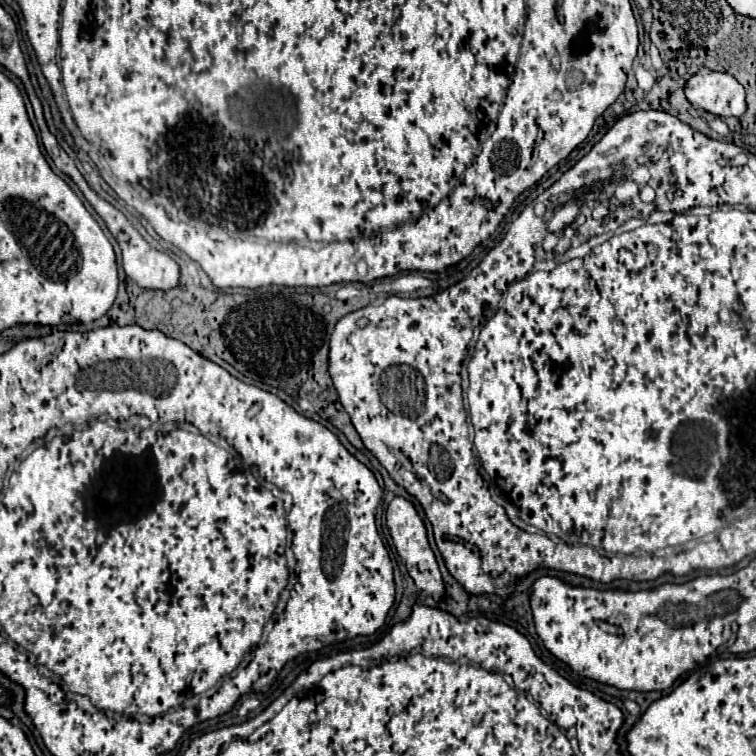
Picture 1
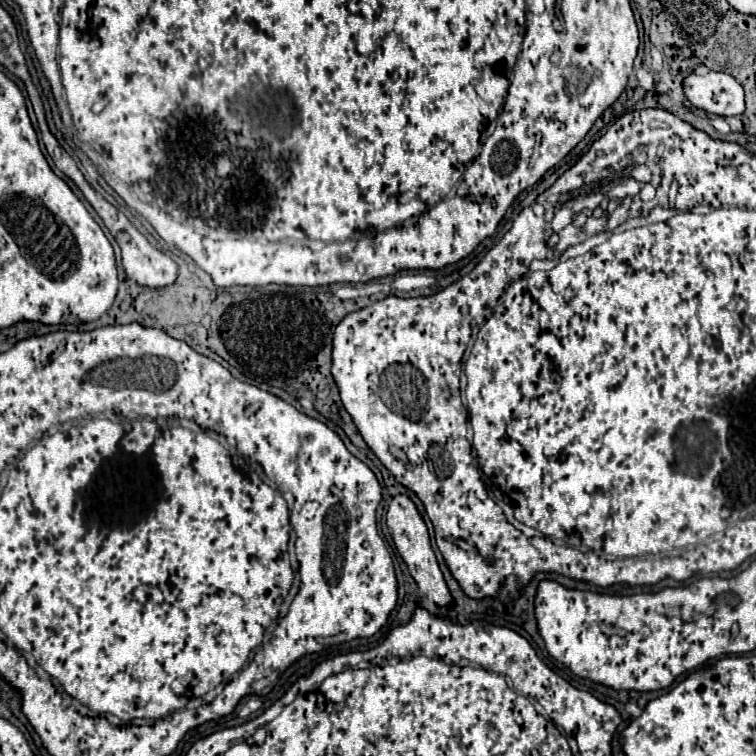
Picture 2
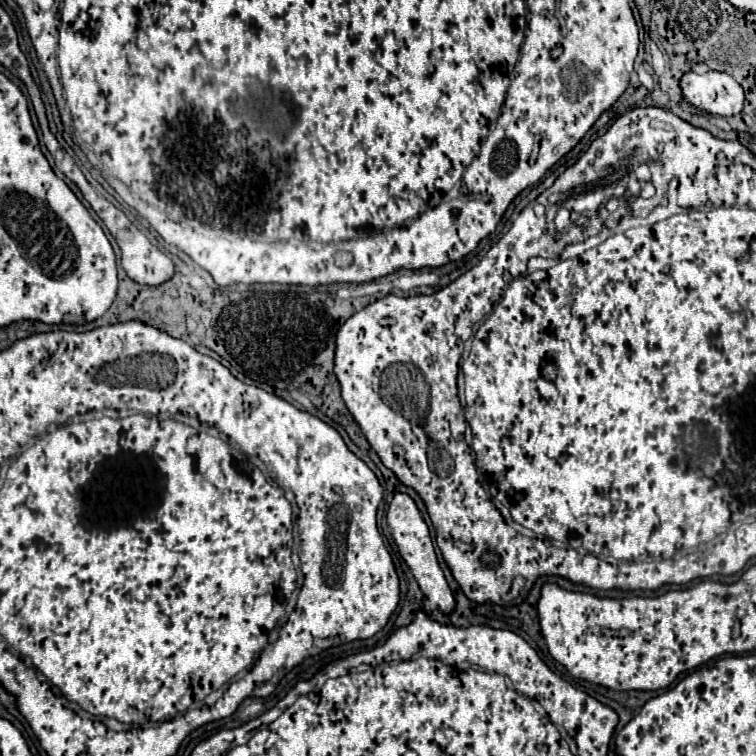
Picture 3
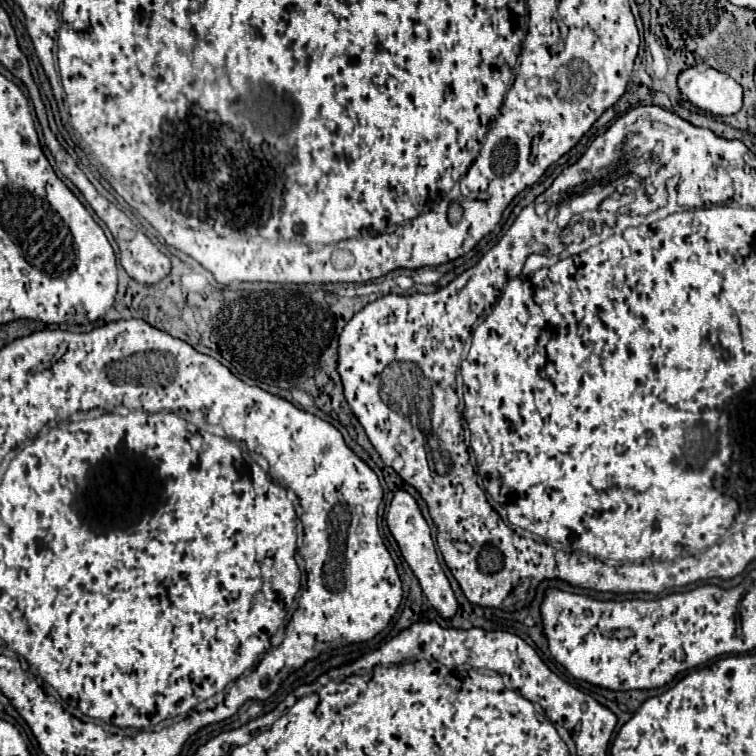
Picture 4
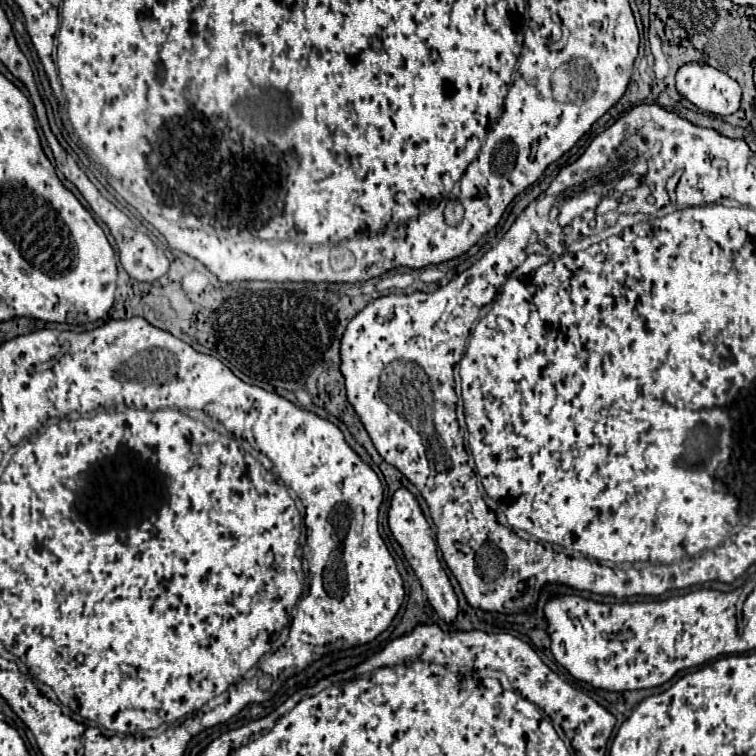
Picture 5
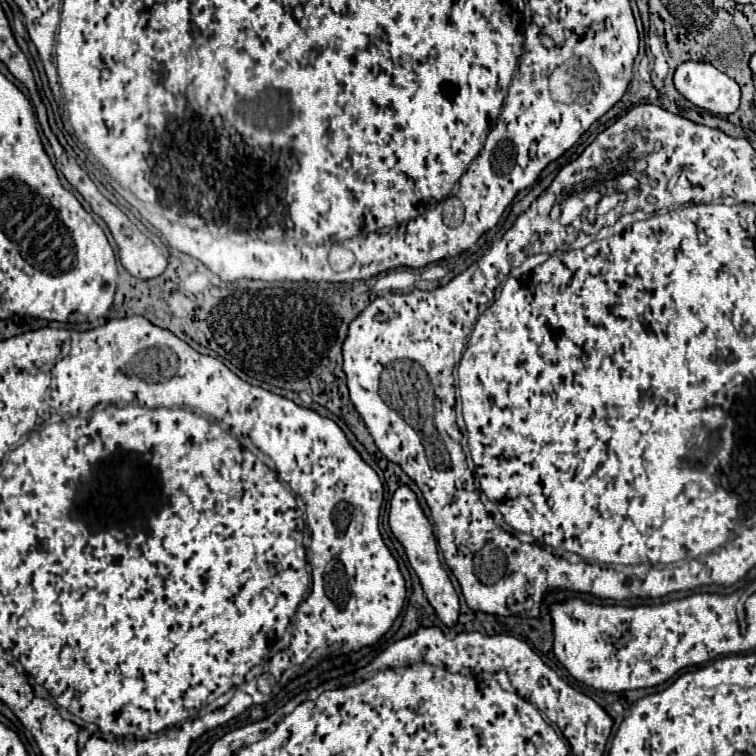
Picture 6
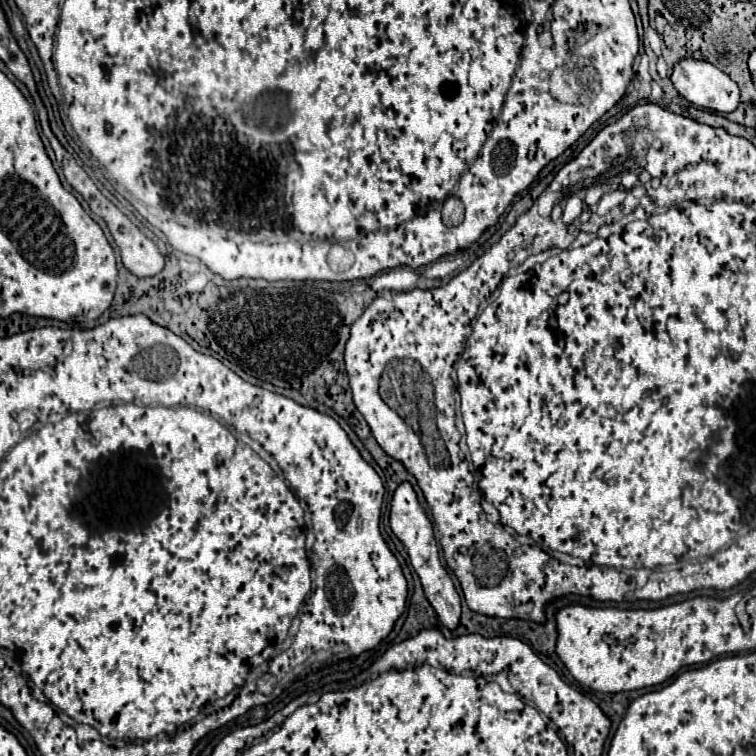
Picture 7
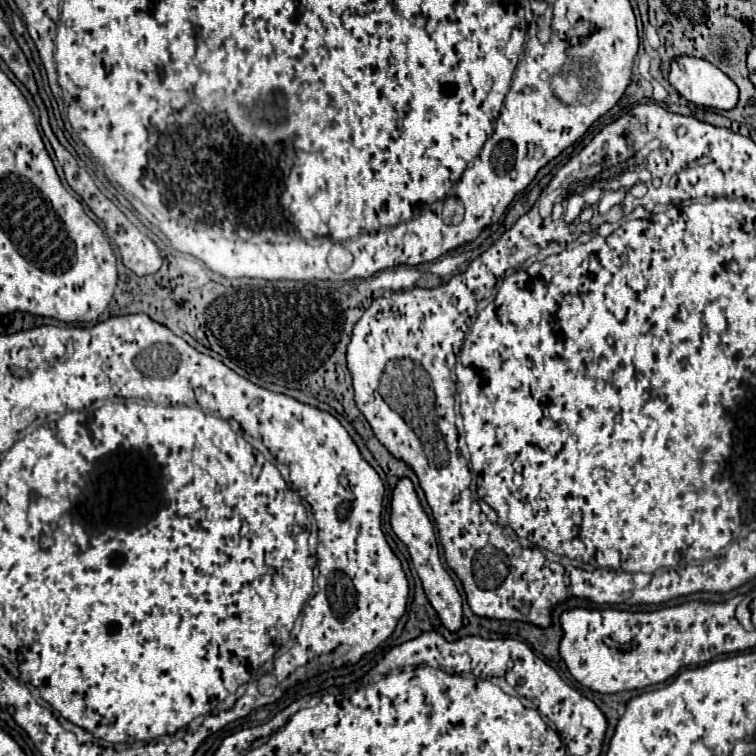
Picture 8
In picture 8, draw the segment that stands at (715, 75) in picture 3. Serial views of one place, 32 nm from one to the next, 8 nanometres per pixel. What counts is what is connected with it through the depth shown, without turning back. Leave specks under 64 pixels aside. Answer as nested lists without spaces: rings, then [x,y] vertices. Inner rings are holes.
[[[678,56],[670,62],[668,82],[678,90],[680,96],[684,96],[688,102],[694,102],[698,106],[716,108],[716,110],[732,110],[738,102],[738,86],[714,64],[710,64],[704,58],[694,56]]]

